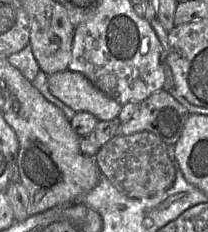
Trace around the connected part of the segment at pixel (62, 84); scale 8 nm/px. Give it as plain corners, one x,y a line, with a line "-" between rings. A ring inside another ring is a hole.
68,69
47,77
50,93
75,112
88,112
99,121
117,119
121,106
79,72

